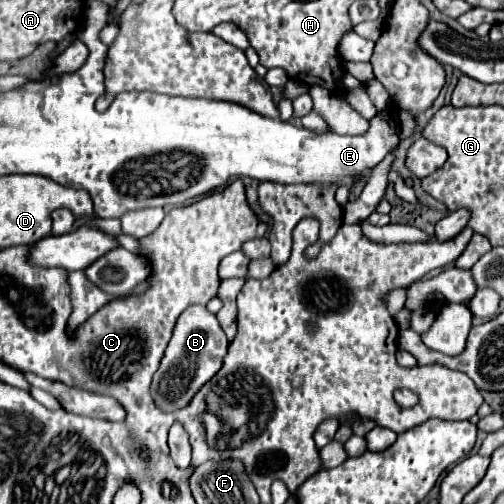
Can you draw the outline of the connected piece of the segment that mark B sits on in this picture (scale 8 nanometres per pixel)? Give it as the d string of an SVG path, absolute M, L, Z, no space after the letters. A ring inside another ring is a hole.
M200 304L186 308L176 322L172 340L152 380L152 396L156 406L160 406L166 412L184 408L194 398L194 394L220 370L222 358L226 356L226 348L228 348L228 340L216 316L210 314L206 306Z

